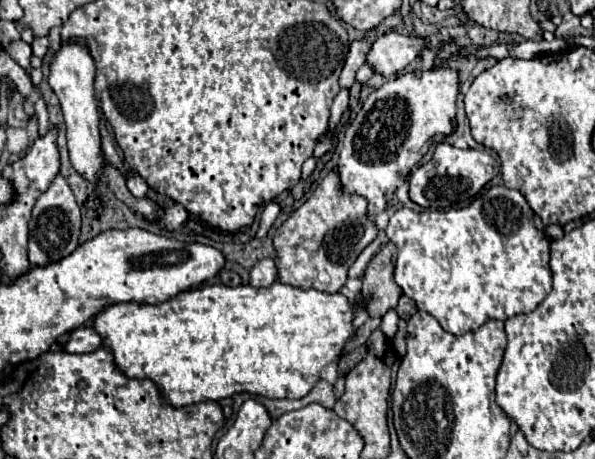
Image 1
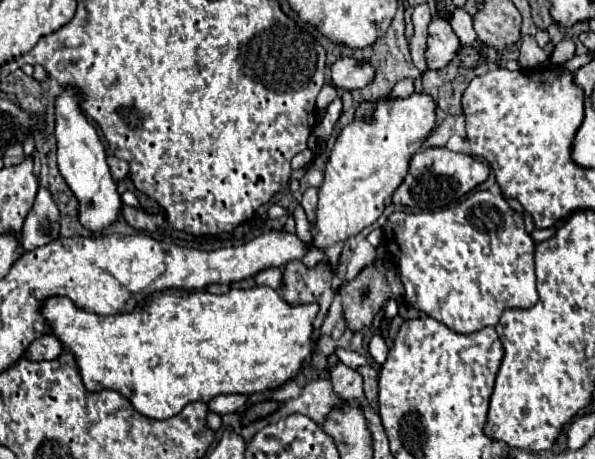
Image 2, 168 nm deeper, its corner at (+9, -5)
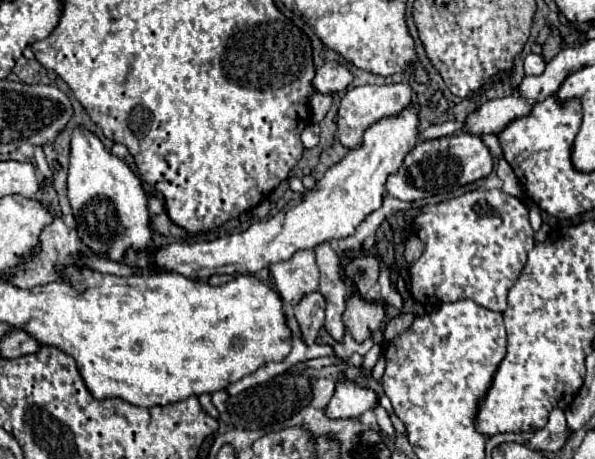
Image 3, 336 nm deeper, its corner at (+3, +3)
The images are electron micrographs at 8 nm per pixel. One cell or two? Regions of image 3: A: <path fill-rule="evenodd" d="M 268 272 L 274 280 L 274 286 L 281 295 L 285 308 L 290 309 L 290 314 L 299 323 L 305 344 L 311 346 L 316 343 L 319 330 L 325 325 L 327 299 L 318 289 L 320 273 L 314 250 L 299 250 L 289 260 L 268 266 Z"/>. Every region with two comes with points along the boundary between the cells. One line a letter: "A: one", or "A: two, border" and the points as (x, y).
A: two, border (318, 289), (305, 293), (289, 308)

